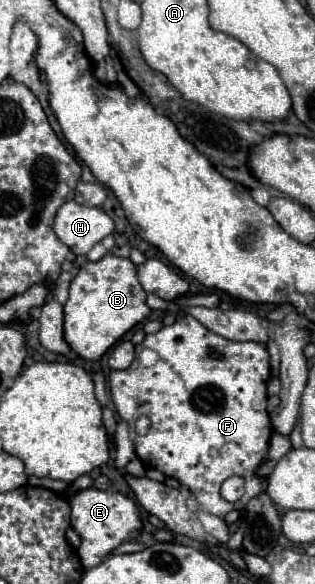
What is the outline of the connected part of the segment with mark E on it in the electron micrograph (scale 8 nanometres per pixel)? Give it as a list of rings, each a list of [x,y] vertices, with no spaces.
[[[88,488],[70,496],[68,500],[72,506],[72,528],[82,538],[78,556],[84,568],[98,566],[116,546],[120,546],[122,542],[128,542],[132,536],[136,536],[142,530],[142,520],[140,520],[136,504],[118,492]]]

